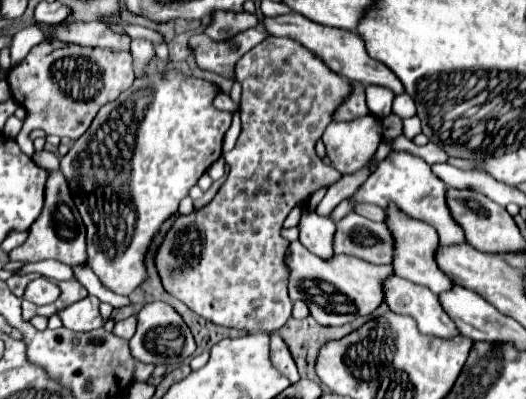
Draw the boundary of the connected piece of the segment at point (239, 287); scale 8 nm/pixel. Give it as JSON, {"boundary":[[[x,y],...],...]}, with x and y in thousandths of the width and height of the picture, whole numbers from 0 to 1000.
{"boundary":[[[511,90],[489,120],[473,125],[447,165],[447,201],[458,206],[458,341],[439,381],[422,386],[435,434],[413,491],[359,541],[337,536],[329,566],[310,591],[295,637],[295,672],[310,722],[356,762],[382,797],[470,832],[523,832],[553,792],[557,757],[546,737],[546,667],[538,657],[549,607],[534,591],[538,551],[576,496],[587,496],[610,466],[629,466],[648,436],[599,386],[599,361],[629,306],[644,251],[667,236],[663,201],[629,180],[584,120],[549,95]]]}

